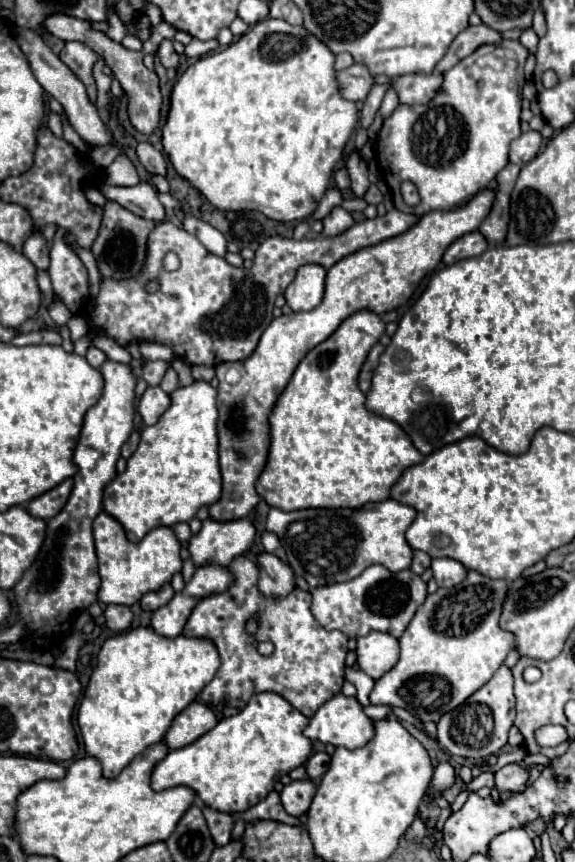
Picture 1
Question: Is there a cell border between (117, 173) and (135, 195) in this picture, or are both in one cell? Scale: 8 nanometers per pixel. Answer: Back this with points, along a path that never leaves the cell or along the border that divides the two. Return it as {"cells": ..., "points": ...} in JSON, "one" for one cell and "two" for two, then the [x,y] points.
{"cells":"two","points":[[102,182],[105,182],[110,186],[123,187],[136,186],[136,184],[139,184],[141,182]]}

